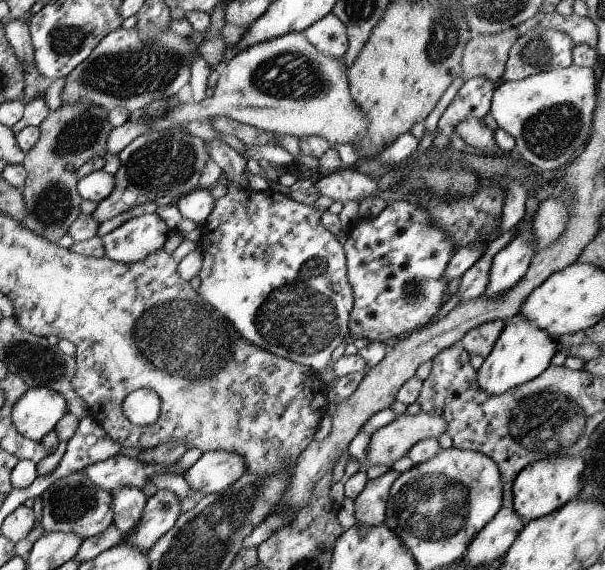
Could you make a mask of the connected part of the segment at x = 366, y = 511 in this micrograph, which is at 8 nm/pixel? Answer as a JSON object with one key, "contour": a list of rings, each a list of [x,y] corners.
{"contour":[[[390,467],[381,476],[367,480],[353,499],[356,524],[375,526],[383,523],[390,486],[400,474]]]}

